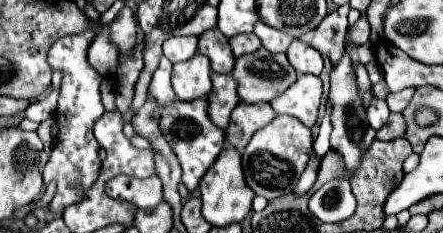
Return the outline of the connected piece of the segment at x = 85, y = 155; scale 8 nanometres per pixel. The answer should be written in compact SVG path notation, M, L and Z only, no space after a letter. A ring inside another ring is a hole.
M92 30L80 36L78 34L64 36L64 38L58 38L48 52L48 64L64 72L62 88L58 96L58 108L56 108L56 120L58 120L60 132L54 140L50 160L44 168L44 184L56 182L56 194L48 204L48 210L54 214L62 214L68 206L82 202L86 198L86 192L92 188L92 184L100 176L100 168L102 168L102 160L98 156L100 146L92 134L94 122L104 114L104 106L100 100L102 76L86 62L86 50L92 40L94 40Z

